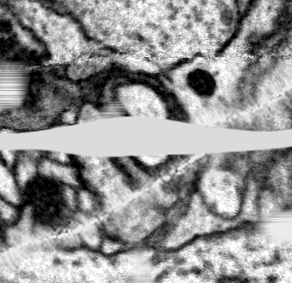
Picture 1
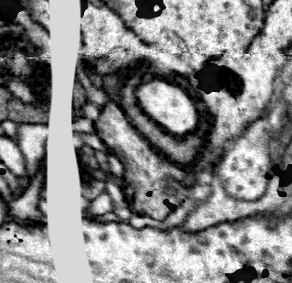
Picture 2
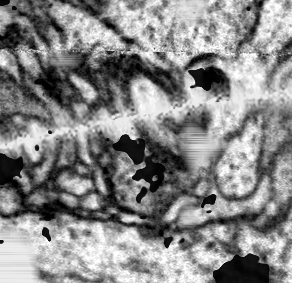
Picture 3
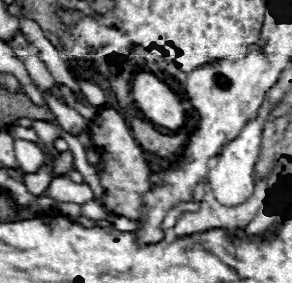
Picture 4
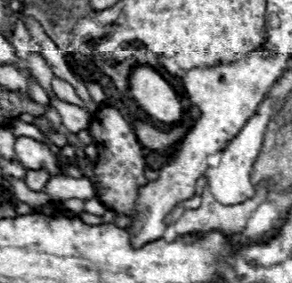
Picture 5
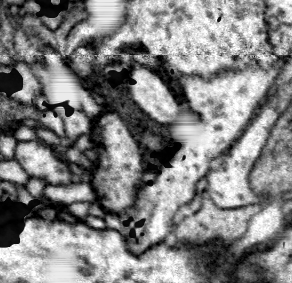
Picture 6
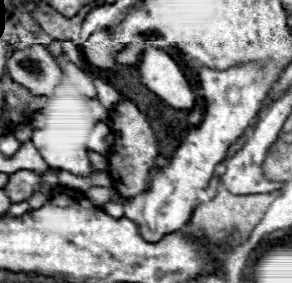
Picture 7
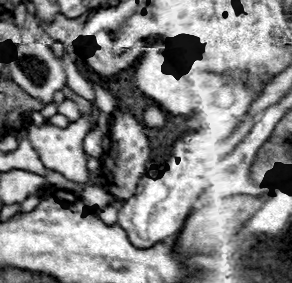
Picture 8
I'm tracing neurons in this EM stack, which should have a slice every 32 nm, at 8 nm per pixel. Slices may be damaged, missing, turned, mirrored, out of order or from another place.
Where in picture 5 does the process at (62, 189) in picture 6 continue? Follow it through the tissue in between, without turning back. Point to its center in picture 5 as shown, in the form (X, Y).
(60, 188)

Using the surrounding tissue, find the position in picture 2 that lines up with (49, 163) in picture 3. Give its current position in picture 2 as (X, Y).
(31, 174)

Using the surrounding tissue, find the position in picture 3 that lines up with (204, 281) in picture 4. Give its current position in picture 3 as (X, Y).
(207, 276)

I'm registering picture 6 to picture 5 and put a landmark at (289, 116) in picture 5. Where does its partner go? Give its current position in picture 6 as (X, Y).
(289, 118)

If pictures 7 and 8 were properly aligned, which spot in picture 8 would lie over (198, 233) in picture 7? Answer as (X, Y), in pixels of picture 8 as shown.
(189, 242)

